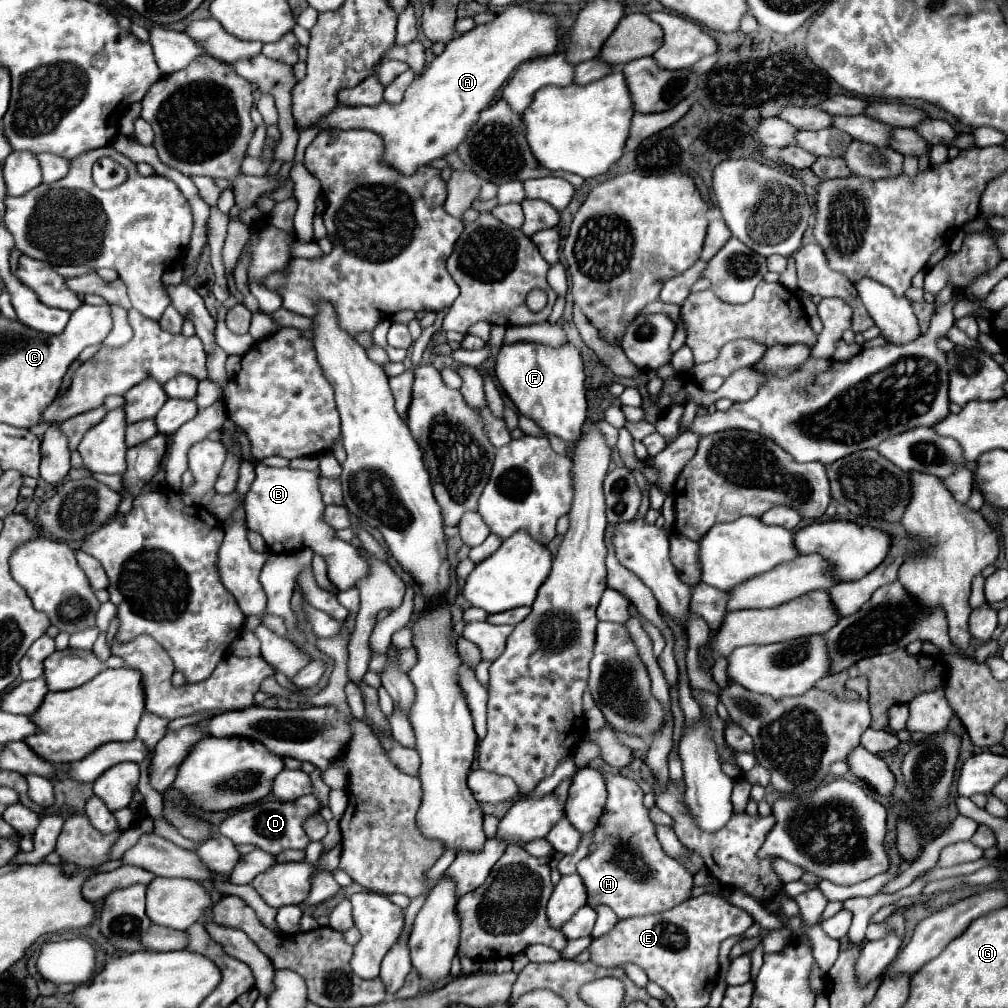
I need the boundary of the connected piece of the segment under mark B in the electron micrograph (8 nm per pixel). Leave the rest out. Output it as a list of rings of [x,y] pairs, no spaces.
[[[256,464],[256,480],[246,496],[246,524],[250,530],[262,534],[268,548],[276,554],[294,554],[302,548],[324,556],[328,564],[328,578],[338,590],[348,590],[354,582],[368,572],[358,550],[344,540],[334,538],[334,530],[322,520],[324,502],[318,490],[318,472],[294,468],[268,468]]]

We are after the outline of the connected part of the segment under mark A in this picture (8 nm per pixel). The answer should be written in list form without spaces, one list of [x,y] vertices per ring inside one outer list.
[[[510,6],[506,12],[498,14],[496,20],[490,24],[476,26],[466,34],[458,34],[452,42],[446,44],[444,52],[432,60],[432,64],[408,86],[404,100],[400,104],[380,102],[378,106],[338,106],[332,114],[324,116],[316,122],[320,130],[324,128],[366,128],[376,132],[384,140],[384,154],[382,160],[386,166],[392,166],[404,176],[416,174],[418,168],[428,166],[432,160],[444,158],[464,142],[468,130],[478,122],[480,112],[492,104],[500,88],[512,78],[514,70],[528,60],[548,56],[552,50],[556,52],[558,38],[556,38],[556,18],[552,14],[536,12],[524,6]]]

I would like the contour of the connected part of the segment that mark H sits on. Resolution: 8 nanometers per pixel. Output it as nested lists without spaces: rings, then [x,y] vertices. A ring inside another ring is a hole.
[[[604,774],[608,784],[608,802],[594,830],[590,854],[578,862],[578,874],[588,890],[588,904],[610,906],[620,918],[646,916],[664,912],[690,898],[694,888],[694,876],[676,860],[672,860],[656,838],[656,826],[648,816],[648,808],[642,804],[644,792],[638,782]],[[624,854],[624,862],[620,856]]]

